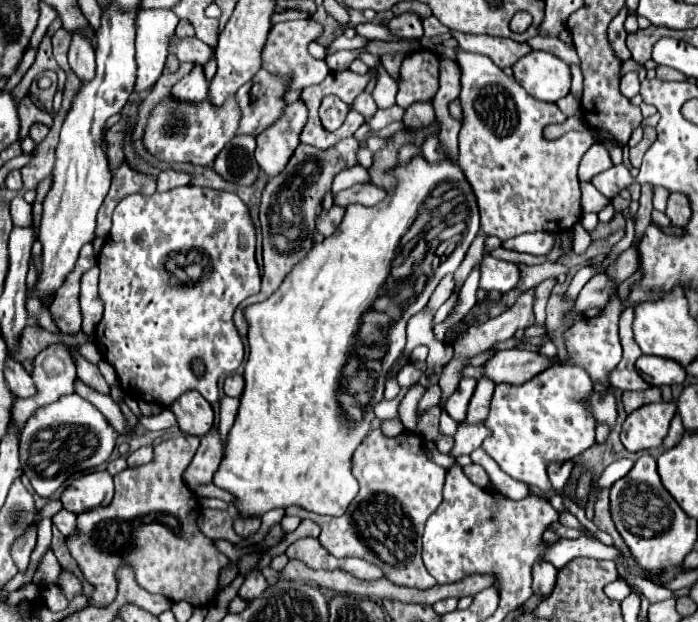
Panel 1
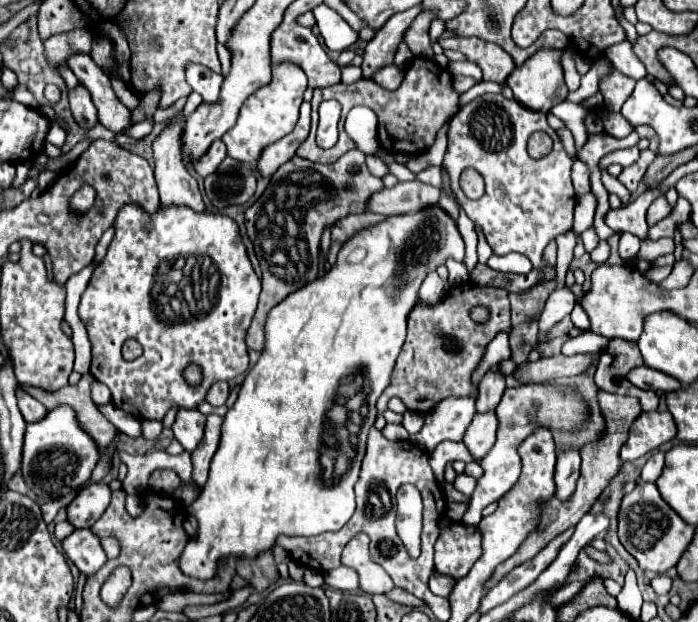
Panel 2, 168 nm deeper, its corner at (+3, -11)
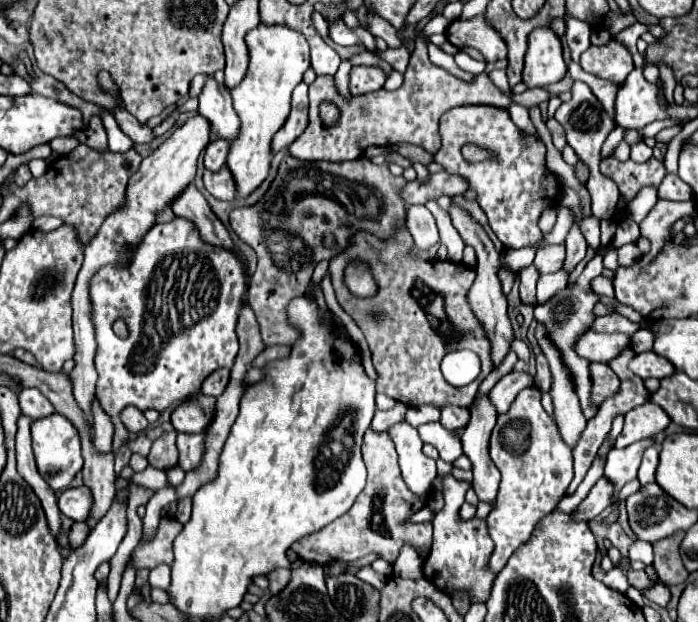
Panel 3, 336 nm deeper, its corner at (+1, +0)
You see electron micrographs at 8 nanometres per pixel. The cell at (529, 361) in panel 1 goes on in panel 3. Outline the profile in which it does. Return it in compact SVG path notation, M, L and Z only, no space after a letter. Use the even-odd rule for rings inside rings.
M587 332L579 342L573 346L575 354L579 358L585 358L589 362L609 362L613 360L625 346L629 346L631 338L625 334L597 334L597 332Z

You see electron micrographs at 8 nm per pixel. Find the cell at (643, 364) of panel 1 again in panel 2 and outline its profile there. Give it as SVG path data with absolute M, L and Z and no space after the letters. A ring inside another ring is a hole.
M647 365L635 367L627 373L627 379L639 387L639 389L653 389L653 391L677 391L681 387L681 383L677 379L673 379L671 375L665 375L657 369L651 369Z

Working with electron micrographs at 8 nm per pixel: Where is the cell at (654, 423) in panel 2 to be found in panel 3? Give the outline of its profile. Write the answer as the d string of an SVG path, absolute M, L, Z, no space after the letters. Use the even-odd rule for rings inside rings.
M647 402L643 406L637 406L625 414L625 426L615 446L627 448L633 442L639 442L663 432L669 424L671 424L671 418L659 404Z

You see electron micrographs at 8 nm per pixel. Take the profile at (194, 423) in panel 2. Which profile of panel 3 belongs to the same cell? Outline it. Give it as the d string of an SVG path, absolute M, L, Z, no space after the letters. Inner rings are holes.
M199 394L195 398L185 400L173 410L171 424L175 426L177 432L199 434L199 432L205 432L213 412L215 412L215 398Z

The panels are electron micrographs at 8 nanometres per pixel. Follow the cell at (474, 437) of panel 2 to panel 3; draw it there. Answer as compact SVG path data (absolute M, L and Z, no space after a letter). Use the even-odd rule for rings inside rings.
M509 372L505 374L489 392L489 400L495 406L497 414L503 414L509 410L511 402L515 400L515 396L533 384L533 376L525 374L525 372Z

